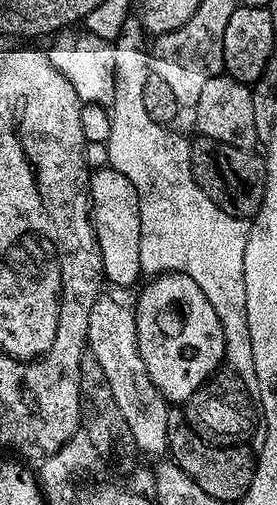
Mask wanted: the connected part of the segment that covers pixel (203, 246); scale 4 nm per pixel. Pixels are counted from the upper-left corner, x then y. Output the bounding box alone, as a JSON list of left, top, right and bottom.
[106,18,260,398]

